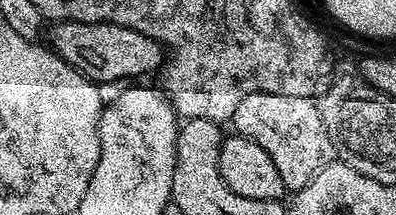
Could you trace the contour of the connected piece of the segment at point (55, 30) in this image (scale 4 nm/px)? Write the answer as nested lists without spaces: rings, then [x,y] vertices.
[[[58,20],[50,30],[49,49],[59,54],[75,70],[86,75],[91,82],[132,80],[141,74],[150,74],[164,62],[164,50],[153,38],[144,36],[132,28],[124,28],[111,22],[68,22]]]

